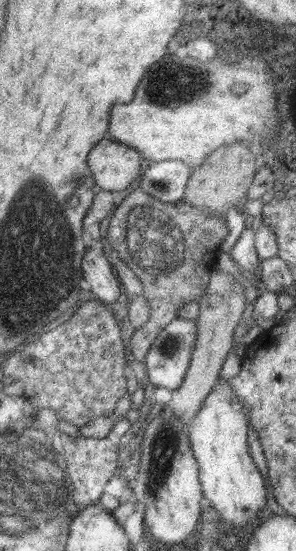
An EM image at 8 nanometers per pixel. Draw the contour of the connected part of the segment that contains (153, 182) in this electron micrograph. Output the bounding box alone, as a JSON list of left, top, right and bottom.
[140,160,193,202]

